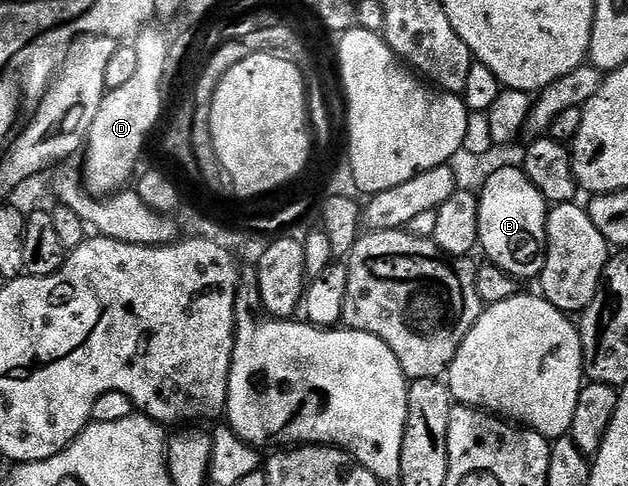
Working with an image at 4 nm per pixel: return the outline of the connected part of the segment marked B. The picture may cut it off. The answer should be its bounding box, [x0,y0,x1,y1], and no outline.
[479,167,550,281]

